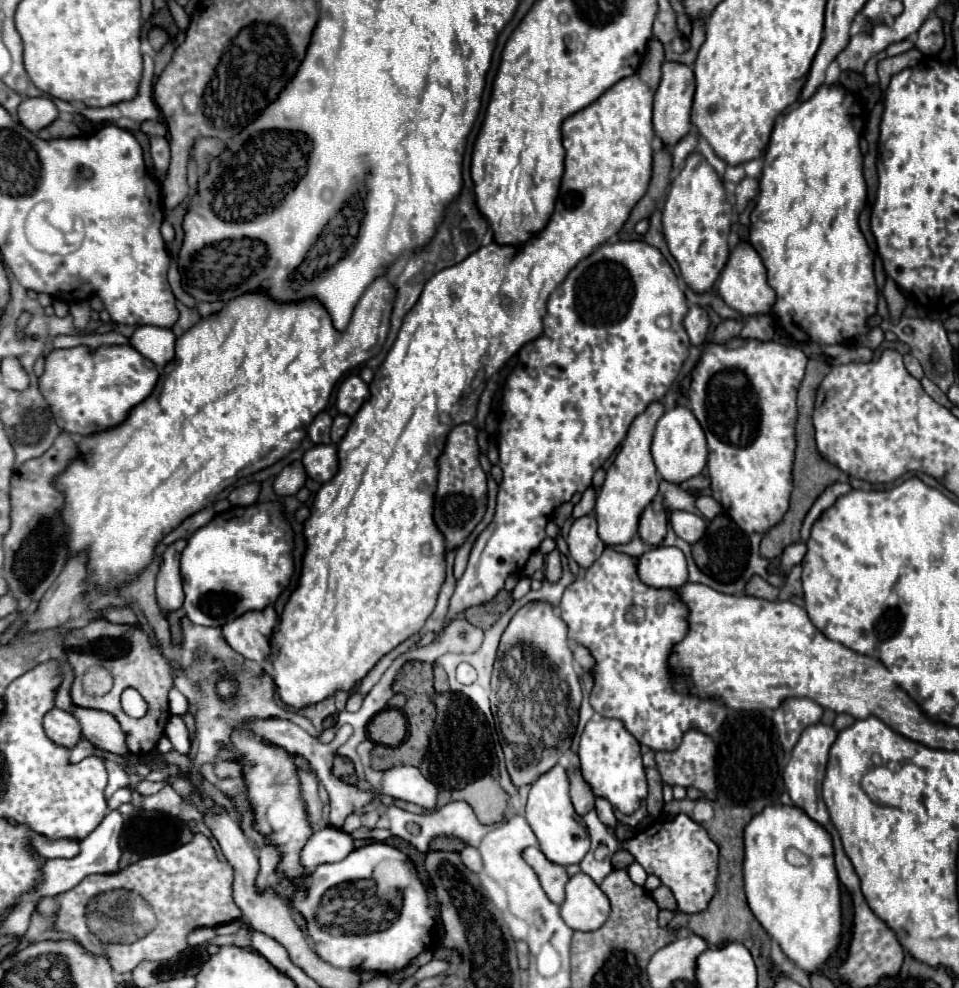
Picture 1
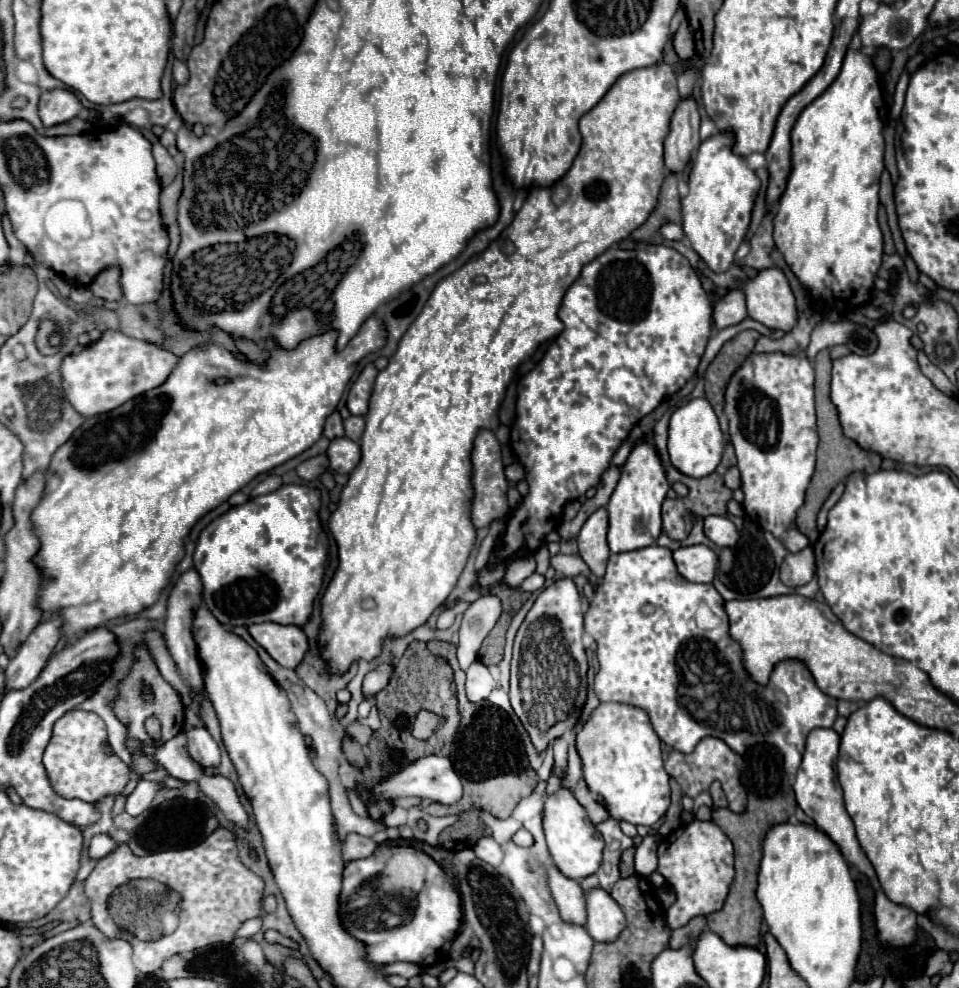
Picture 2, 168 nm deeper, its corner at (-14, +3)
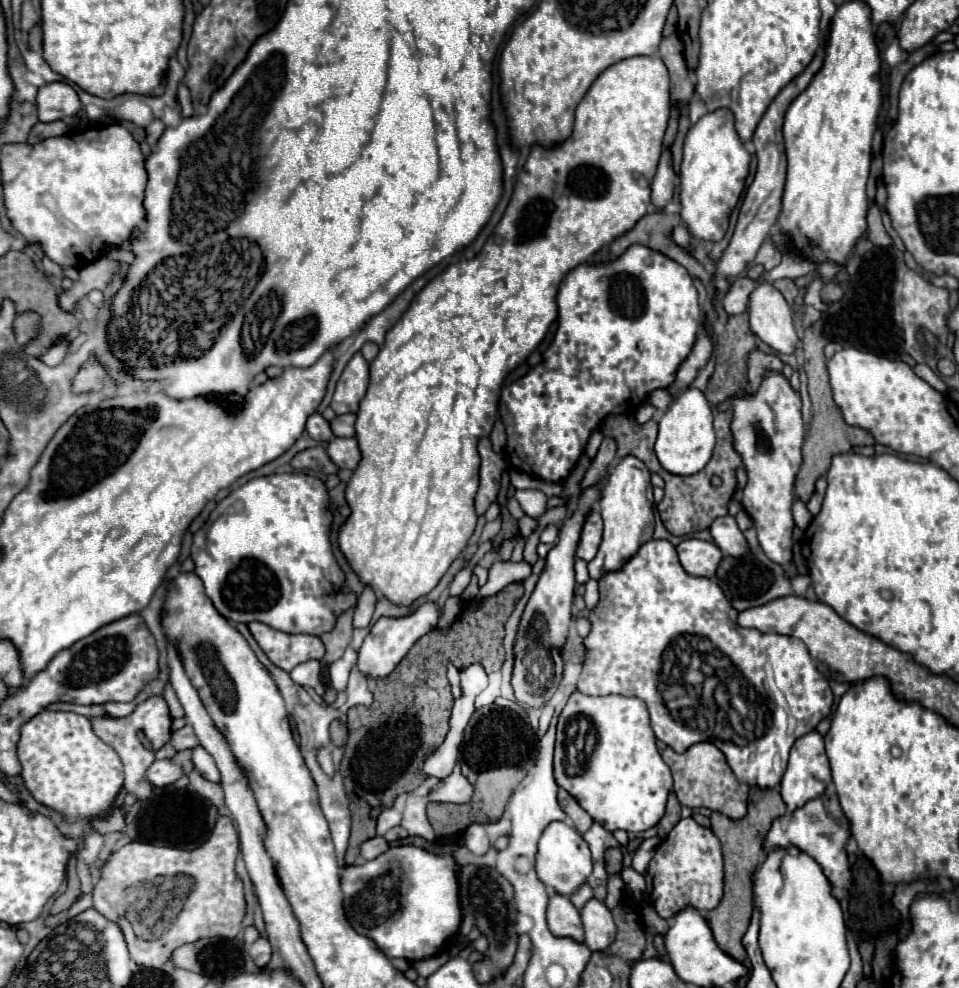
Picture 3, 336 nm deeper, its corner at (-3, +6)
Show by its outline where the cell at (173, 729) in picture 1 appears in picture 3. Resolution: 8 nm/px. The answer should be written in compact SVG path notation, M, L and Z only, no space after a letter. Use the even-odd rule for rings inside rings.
M198 745L198 747L192 749L192 763L194 763L196 771L198 771L204 779L208 779L208 781L220 781L218 767L216 767L214 759L210 757L210 753L208 753L202 745Z

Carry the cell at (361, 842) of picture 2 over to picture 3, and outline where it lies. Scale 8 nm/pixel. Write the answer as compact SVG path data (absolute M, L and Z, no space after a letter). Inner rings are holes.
M374 837L360 845L360 855L362 855L362 859L374 859L380 853L388 851L388 847L390 847L390 843L384 837Z

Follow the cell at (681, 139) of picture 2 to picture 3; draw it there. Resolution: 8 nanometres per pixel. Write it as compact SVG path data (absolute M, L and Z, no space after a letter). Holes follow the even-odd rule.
M670 147L662 149L658 171L652 181L652 203L656 209L664 209L674 195L674 169L672 169L672 151Z

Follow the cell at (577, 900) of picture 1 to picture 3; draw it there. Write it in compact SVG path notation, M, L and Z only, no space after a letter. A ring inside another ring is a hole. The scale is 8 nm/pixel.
M590 899L582 911L582 925L584 925L584 943L590 947L590 951L604 951L614 941L616 925L612 919L610 909L598 901Z

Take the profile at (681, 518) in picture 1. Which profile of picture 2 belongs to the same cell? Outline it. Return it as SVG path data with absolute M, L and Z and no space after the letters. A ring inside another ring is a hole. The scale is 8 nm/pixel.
M707 516L705 518L705 534L717 546L733 548L739 542L737 526L729 518L725 518L725 516Z

